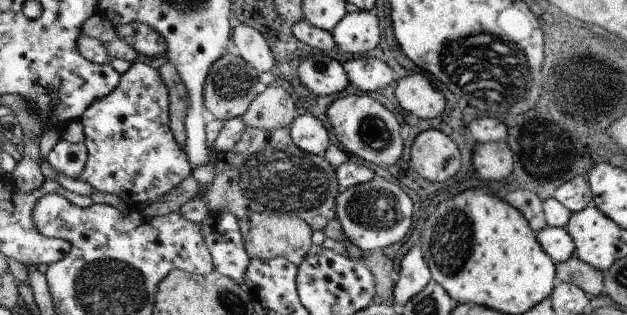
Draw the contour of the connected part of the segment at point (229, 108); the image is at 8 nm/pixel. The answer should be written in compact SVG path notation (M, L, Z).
M228 52L212 66L204 82L204 106L219 120L241 118L247 113L253 99L259 95L259 72L236 52Z

